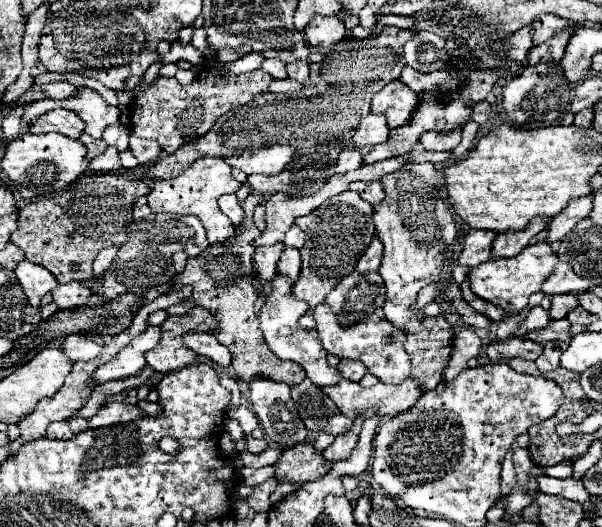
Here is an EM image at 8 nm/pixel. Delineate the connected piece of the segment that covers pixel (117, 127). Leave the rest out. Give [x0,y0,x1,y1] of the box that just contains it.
[103,122,129,150]

